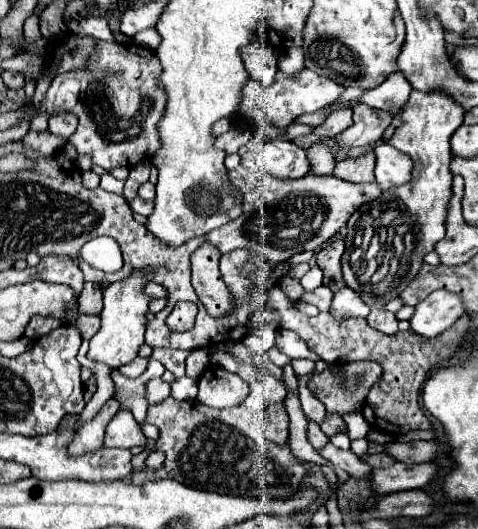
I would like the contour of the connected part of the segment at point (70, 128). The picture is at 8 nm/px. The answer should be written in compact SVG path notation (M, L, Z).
M57 113L57 115L51 115L51 119L49 119L49 131L69 139L73 135L73 131L77 129L77 123L79 123L79 119L75 115Z

